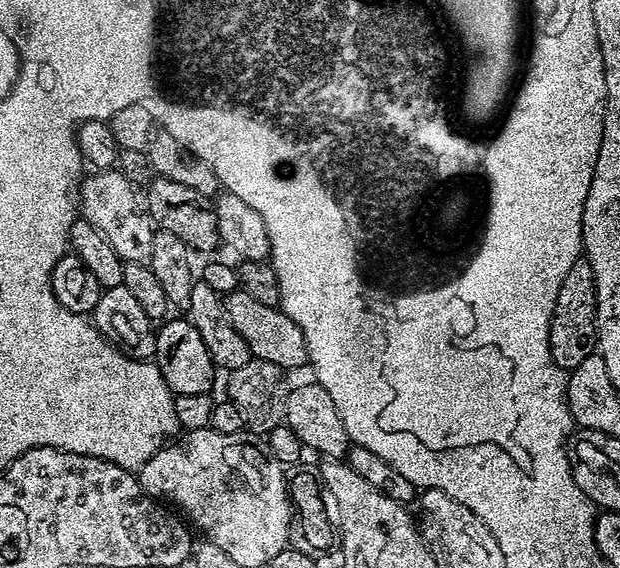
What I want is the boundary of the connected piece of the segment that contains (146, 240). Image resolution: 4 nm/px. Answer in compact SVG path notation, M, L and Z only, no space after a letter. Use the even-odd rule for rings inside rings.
M99 169L91 174L95 175L89 176L90 174L88 174L82 180L77 192L77 203L81 208L82 218L88 219L104 235L109 241L109 245L113 245L113 249L122 259L136 263L147 263L147 252L153 245L155 231L146 210L141 206L140 196L139 199L135 196L136 188L116 169Z

